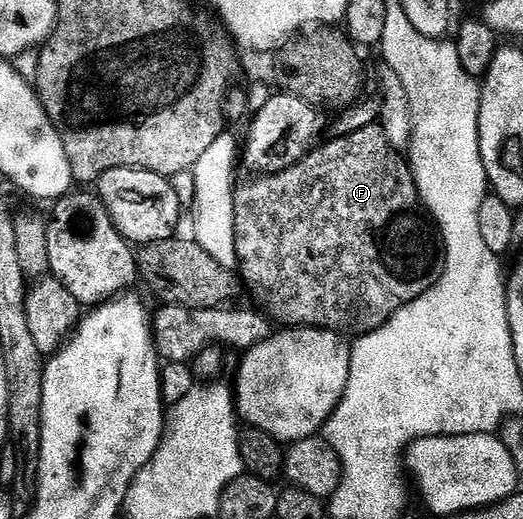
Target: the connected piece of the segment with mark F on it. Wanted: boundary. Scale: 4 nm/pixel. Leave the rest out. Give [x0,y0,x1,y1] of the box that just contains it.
[234,124,445,336]

